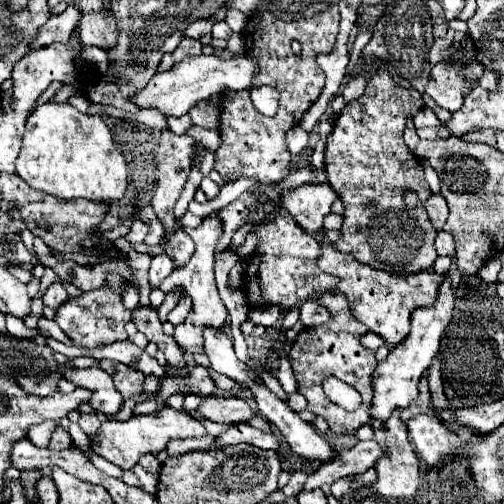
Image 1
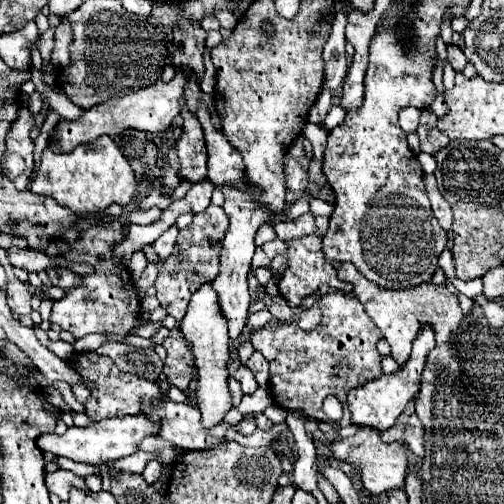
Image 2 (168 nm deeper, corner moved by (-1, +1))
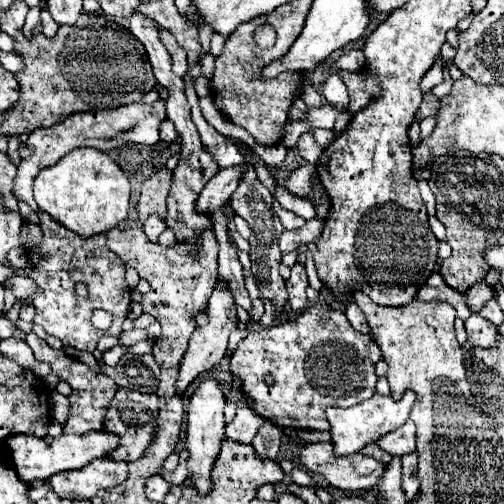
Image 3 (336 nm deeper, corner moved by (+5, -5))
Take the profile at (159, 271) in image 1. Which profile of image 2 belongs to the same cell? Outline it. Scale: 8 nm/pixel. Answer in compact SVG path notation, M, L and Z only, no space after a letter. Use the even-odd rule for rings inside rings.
M170 226L170 230L166 230L164 234L160 234L156 238L156 242L152 244L152 248L156 250L156 254L160 256L160 260L166 260L172 252L172 248L176 246L176 236L178 236L178 228Z

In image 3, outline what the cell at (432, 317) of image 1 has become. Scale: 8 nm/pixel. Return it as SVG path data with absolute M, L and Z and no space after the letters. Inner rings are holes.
M406 390L400 400L394 400L390 396L382 396L382 394L374 394L366 402L360 402L356 406L346 408L346 410L344 408L336 408L336 406L330 406L326 410L326 416L328 416L330 426L332 426L330 428L330 434L332 434L332 442L334 442L334 452L340 454L340 456L356 454L366 444L376 442L384 434L396 430L398 426L402 426L410 418L410 410L412 410L414 400L416 400L416 394L412 390Z

